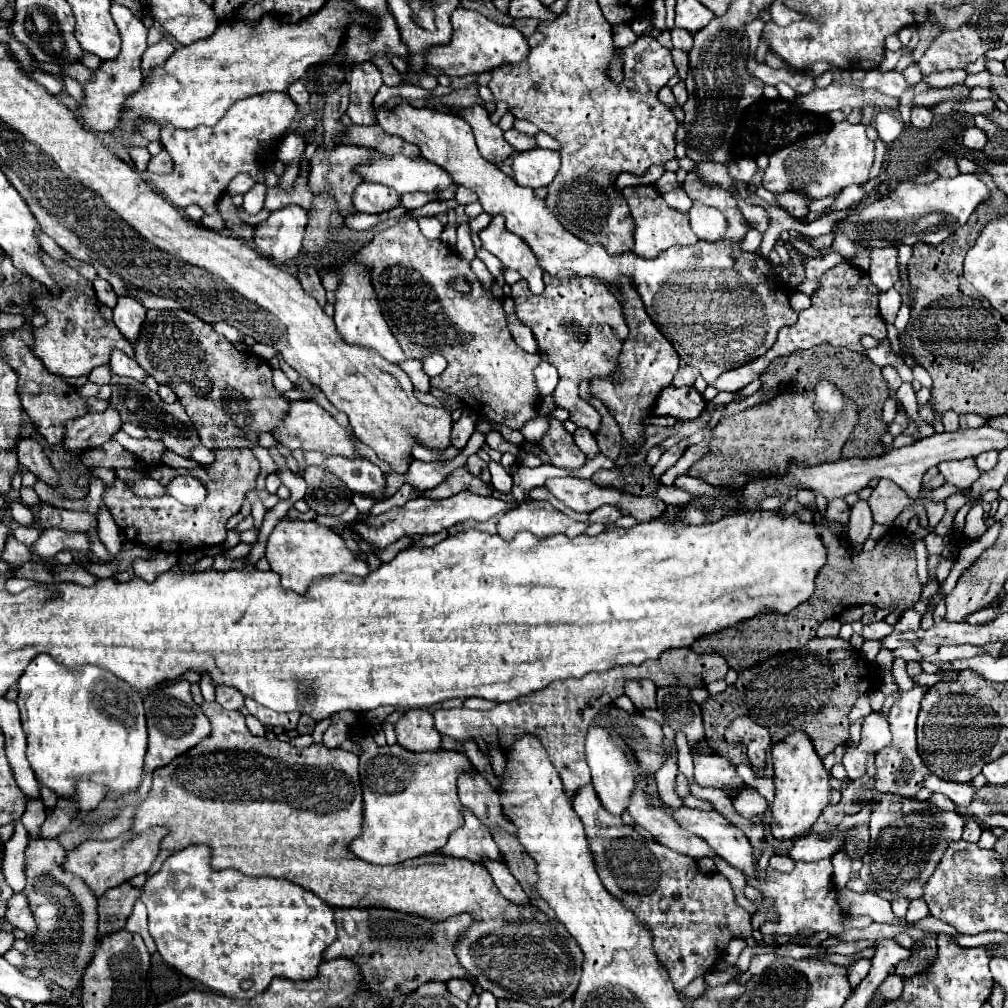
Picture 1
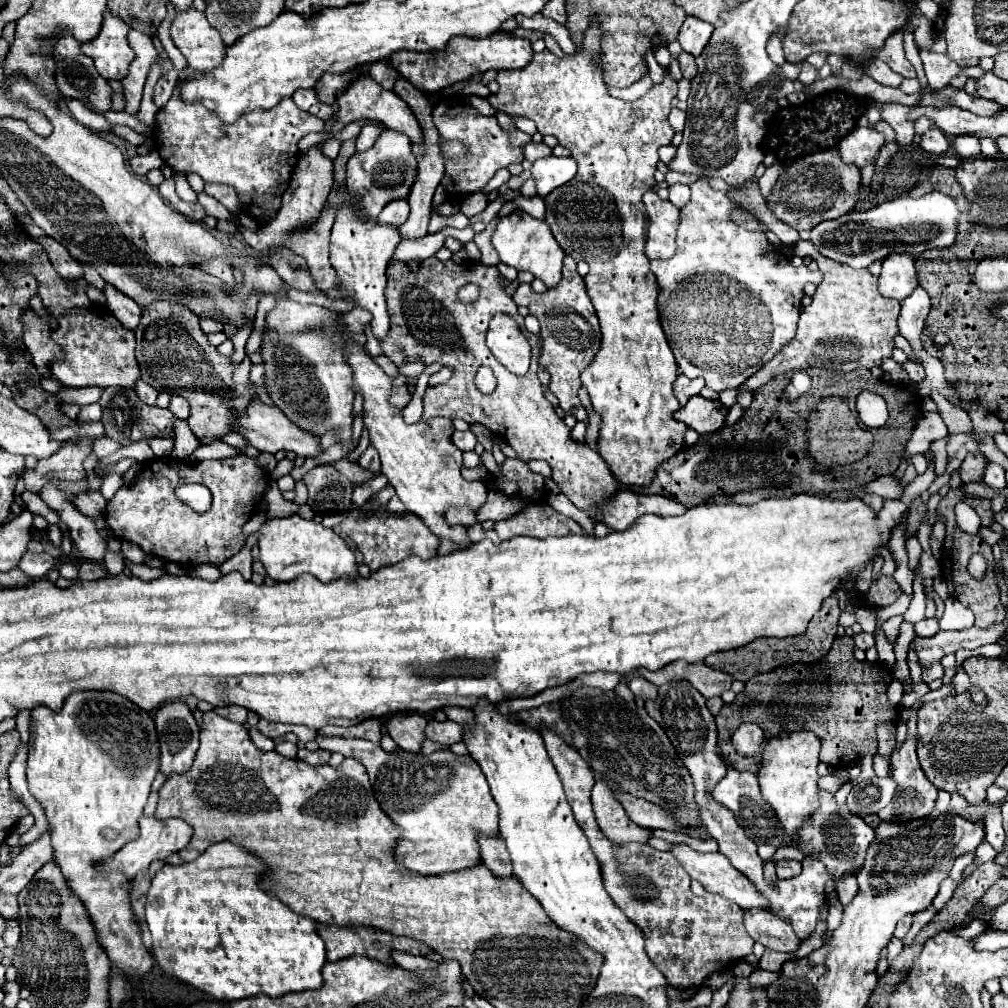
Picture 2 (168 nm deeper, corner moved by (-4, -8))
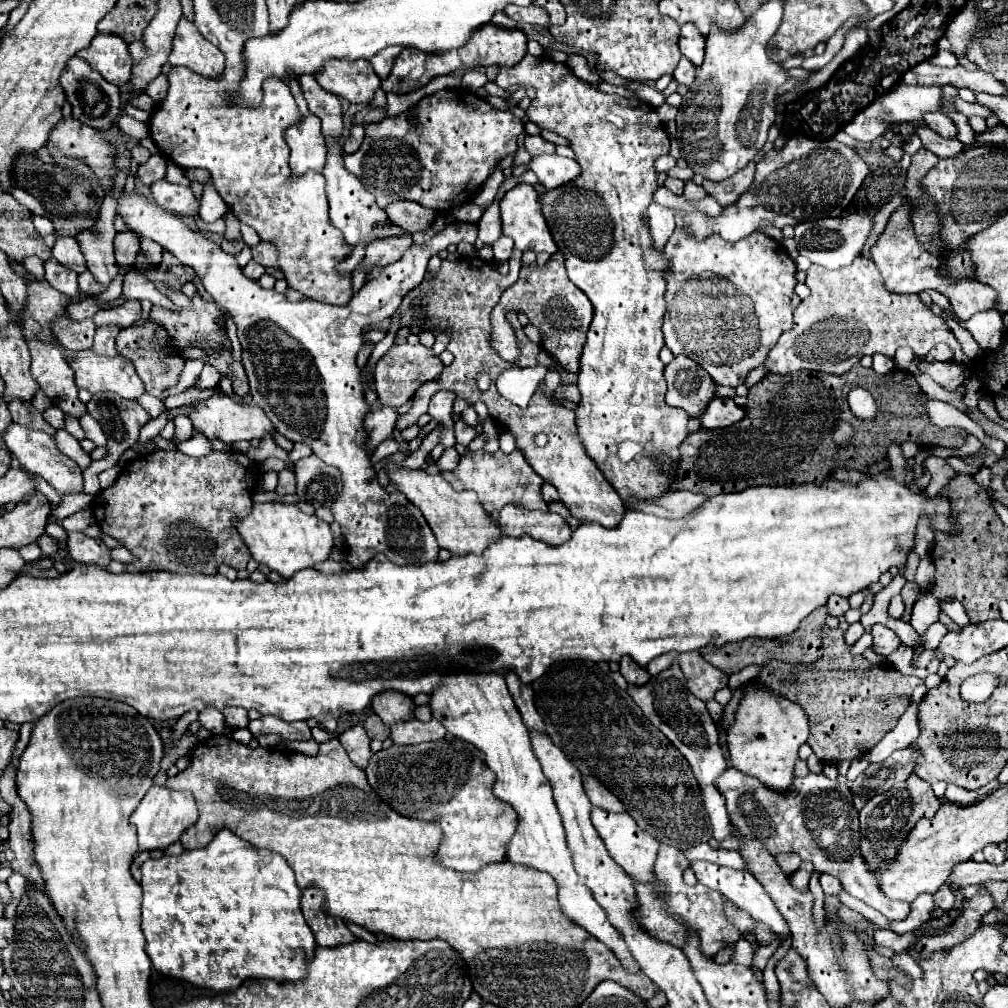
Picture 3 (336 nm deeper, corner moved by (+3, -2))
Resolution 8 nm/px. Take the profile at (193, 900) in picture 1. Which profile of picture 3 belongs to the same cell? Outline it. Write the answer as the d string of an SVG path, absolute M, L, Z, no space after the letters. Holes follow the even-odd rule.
M221 830L215 834L213 842L207 848L199 848L199 850L185 850L179 856L161 856L161 858L149 858L143 866L141 866L141 886L143 886L143 922L141 922L141 930L145 934L145 950L147 956L153 962L153 968L157 972L161 972L163 976L169 978L179 978L185 980L193 986L199 988L209 988L215 993L233 992L241 986L243 980L247 978L275 978L275 980L299 980L305 972L305 956L313 956L315 950L315 938L311 928L307 926L303 914L301 914L301 890L295 884L295 874L289 864L285 862L285 858L281 858L279 854L265 850L265 848L255 848L253 844L241 840L239 836L235 836L231 830Z

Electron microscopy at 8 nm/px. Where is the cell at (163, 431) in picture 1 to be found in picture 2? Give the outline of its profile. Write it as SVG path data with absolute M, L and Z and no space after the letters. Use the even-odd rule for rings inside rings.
M106 388L100 404L104 408L102 414L102 424L106 428L108 438L120 442L120 444L128 444L136 442L136 440L144 440L144 438L152 438L152 436L162 436L162 438L174 438L174 420L176 416L168 410L168 408L160 408L160 406L148 406L144 404L136 390L116 390L116 388Z

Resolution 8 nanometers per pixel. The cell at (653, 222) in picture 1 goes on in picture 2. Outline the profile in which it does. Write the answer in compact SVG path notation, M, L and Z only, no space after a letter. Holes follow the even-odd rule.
M648 190L642 198L648 214L648 240L646 256L650 260L666 260L676 252L676 232L680 222L680 210L668 202L660 200L654 190Z

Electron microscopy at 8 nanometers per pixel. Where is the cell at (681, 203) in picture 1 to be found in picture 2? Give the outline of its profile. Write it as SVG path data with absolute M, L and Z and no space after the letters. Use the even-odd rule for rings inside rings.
M674 184L670 186L670 202L676 206L676 208L684 208L688 204L688 198L690 198L690 188L688 186L682 186L682 184Z

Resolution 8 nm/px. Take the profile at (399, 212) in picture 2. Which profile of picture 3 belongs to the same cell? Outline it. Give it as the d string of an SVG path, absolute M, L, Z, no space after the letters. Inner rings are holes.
M393 202L385 208L385 212L393 220L393 224L403 226L411 234L427 230L439 216L437 210L425 208L417 202Z

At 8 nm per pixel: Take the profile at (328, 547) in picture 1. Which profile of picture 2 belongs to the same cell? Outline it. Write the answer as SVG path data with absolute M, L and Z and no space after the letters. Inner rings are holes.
M298 514L288 518L274 518L262 526L262 536L258 540L260 560L266 568L266 574L276 582L292 582L300 574L308 572L320 582L332 582L336 578L358 578L354 552L346 542L332 530L326 530L314 520L304 520Z

